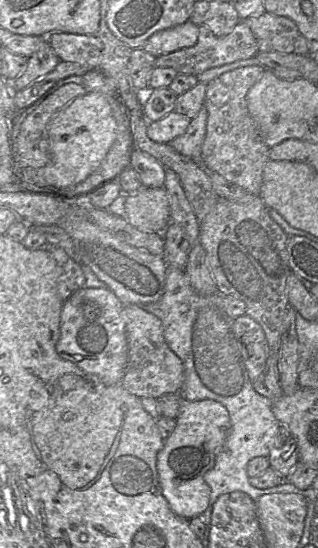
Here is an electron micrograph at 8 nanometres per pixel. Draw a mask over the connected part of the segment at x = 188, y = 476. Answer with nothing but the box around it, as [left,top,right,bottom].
[157,399,231,520]

